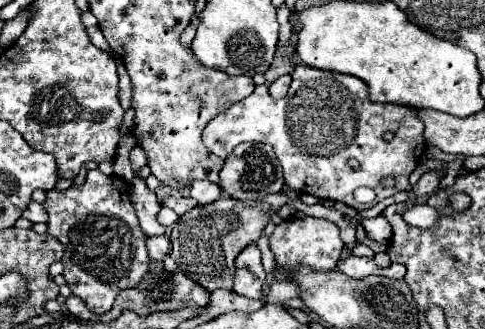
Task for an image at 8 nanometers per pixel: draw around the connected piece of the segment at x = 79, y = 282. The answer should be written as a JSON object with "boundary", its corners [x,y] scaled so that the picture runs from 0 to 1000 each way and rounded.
{"boundary":[[[188,514],[179,526],[179,544],[163,568],[142,568],[134,581],[109,574],[97,587],[97,611],[89,629],[101,647],[101,678],[97,702],[130,745],[130,842],[151,884],[151,897],[167,903],[179,927],[184,945],[192,951],[221,951],[241,903],[245,884],[262,872],[278,872],[291,842],[307,818],[307,775],[303,775],[303,714],[287,690],[287,666],[278,653],[278,635],[270,623],[270,593],[266,593],[266,562],[241,532],[212,532],[204,514]]]}

